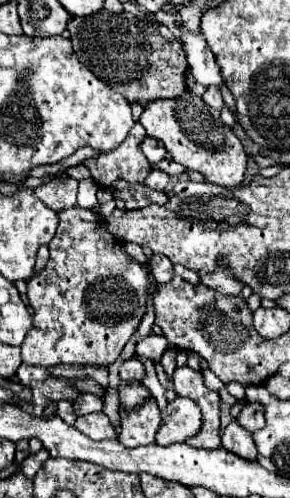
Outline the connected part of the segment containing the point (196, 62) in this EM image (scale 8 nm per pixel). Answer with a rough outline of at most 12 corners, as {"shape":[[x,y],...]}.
{"shape":[[182,23],[182,49],[188,67],[204,87],[224,79],[202,33]]}

